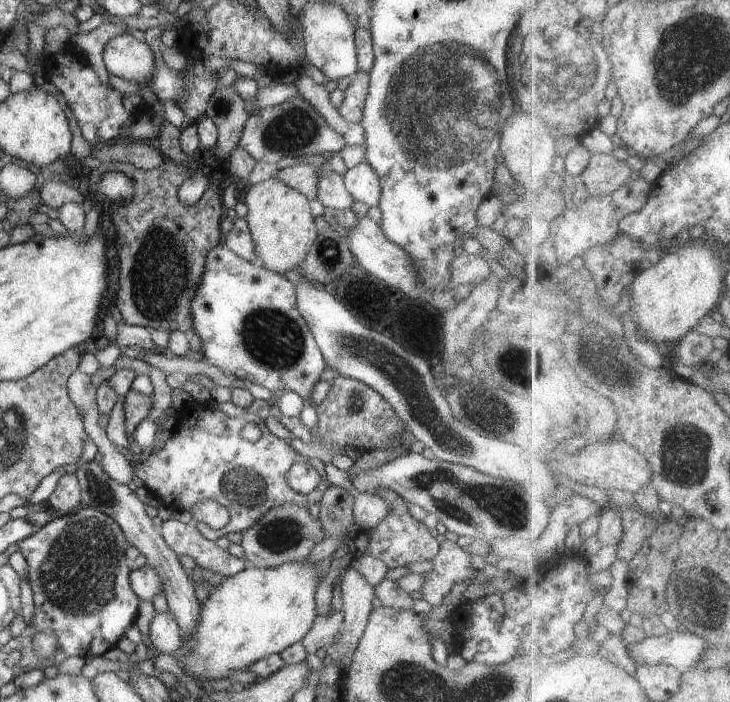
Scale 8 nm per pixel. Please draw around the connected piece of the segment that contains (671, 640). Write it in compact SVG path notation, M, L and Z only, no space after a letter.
M668 631L659 637L647 637L639 643L629 643L628 648L637 664L674 664L682 670L692 670L700 659L703 660L708 643L696 633Z

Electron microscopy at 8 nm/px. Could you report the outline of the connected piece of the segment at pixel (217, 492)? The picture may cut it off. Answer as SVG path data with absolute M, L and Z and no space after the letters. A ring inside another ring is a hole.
M195 402L175 412L178 419L176 432L145 461L135 462L135 473L147 490L167 507L191 512L192 506L198 502L215 500L227 508L230 521L221 529L212 529L202 521L196 522L200 534L209 541L218 540L230 532L245 533L271 508L282 503L295 503L308 509L312 504L318 504L332 486L322 461L295 451L284 439L270 433L258 415L247 412L230 417L206 404L196 406ZM248 423L256 425L262 433L256 442L242 438L241 430ZM297 462L315 467L321 476L318 487L307 495L295 492L286 480L288 470Z

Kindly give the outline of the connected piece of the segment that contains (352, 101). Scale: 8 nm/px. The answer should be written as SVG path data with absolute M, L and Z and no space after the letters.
M358 72L348 81L348 88L345 90L343 102L337 108L345 121L351 122L352 124L361 122L369 82L369 75Z

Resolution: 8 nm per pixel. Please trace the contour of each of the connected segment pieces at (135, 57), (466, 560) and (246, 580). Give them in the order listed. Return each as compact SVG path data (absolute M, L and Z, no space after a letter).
M129 34L114 37L106 43L103 61L110 74L146 86L155 63L150 43L138 41Z
M442 542L438 554L431 562L433 568L424 576L424 586L418 592L422 592L423 599L433 607L440 606L461 580L469 578L471 582L475 582L479 566L472 554L456 542Z
M305 559L301 563L286 563L282 566L276 567L275 569L261 569L248 564L248 566L242 572L225 578L222 580L222 582L220 582L220 584L212 587L209 596L201 604L200 616L197 620L195 629L189 635L183 636L179 650L176 654L174 654L176 660L178 661L178 665L188 676L190 676L190 678L193 678L196 682L220 680L221 678L227 678L230 673L234 673L235 671L245 671L246 669L249 669L256 661L262 660L271 654L276 653L280 655L284 649L287 649L294 643L300 642L304 636L308 634L310 628L312 628L314 619L318 614L316 609L316 598L314 598L314 594L316 594L318 581L322 579L319 576L318 570L316 568L316 562L314 562L313 565L308 564L308 562L309 561Z

